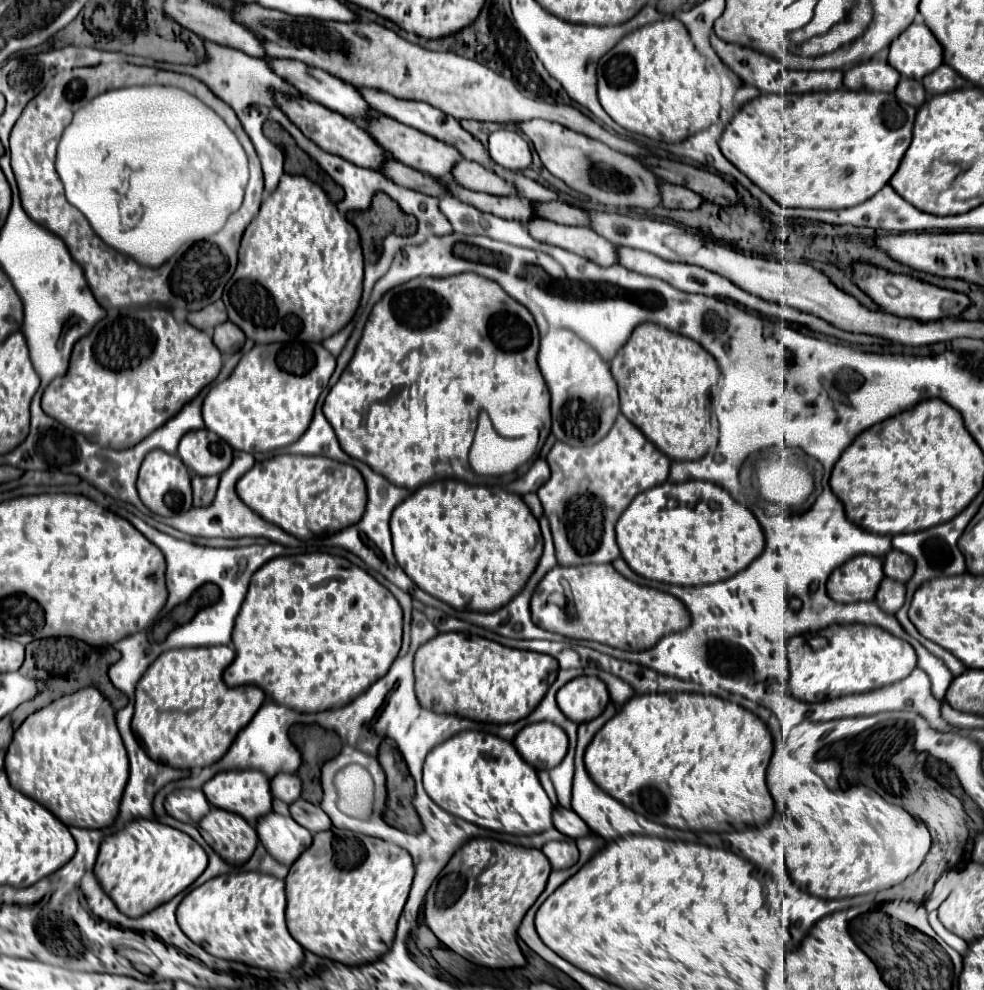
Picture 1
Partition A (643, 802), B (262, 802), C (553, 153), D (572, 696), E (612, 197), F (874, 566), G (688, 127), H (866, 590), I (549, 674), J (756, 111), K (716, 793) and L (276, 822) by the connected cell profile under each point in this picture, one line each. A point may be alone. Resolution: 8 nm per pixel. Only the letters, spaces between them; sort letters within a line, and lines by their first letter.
A K
B
C E
D
F H
G
I
J
L

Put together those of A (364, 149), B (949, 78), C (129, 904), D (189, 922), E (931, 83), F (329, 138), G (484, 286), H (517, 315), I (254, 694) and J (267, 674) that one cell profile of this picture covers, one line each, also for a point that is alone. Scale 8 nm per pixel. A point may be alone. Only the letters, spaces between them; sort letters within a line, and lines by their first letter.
A F
B E
C
D
G H
I
J

